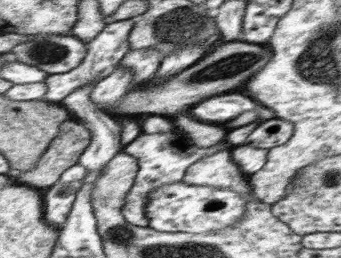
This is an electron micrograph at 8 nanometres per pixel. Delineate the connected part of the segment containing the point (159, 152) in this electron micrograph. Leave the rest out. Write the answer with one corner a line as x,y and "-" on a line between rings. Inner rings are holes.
173,127
169,133
141,133
129,144
123,146
125,151
131,156
135,156
139,169
136,173
135,185
132,187
128,195
128,203
124,207
125,217
131,224
137,224
139,227
149,225
150,216
148,215
149,198
152,193
156,193
159,186
169,185
175,182
181,182
187,175
188,170
195,163
201,161
201,158
209,157
209,154
224,150
231,147
226,139
219,141
213,147
195,147
183,131
179,131
177,127

